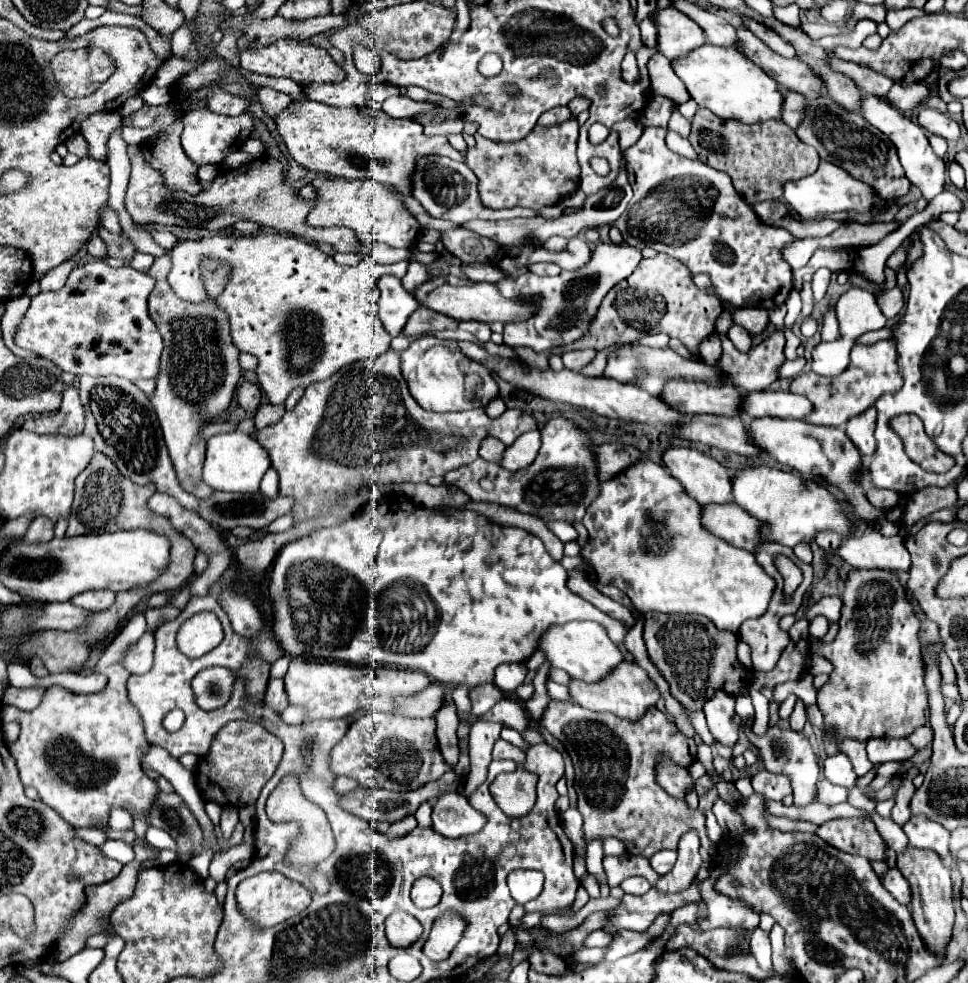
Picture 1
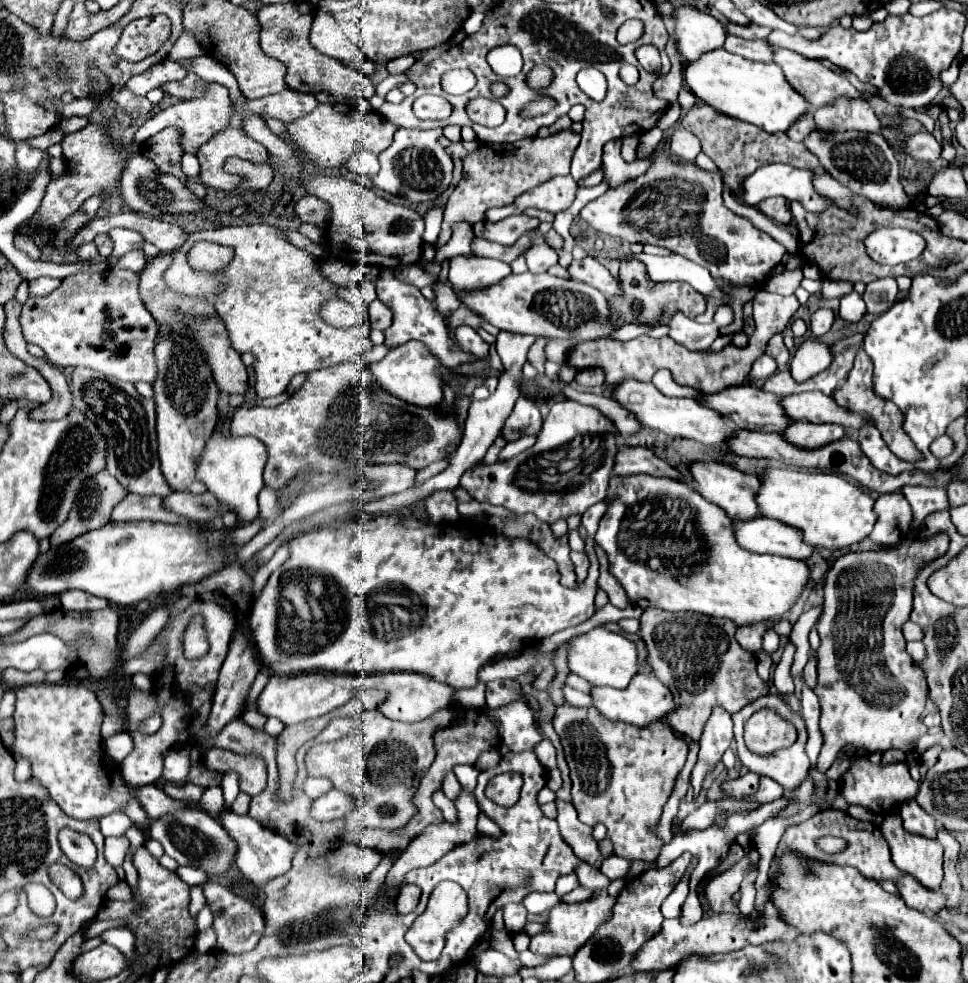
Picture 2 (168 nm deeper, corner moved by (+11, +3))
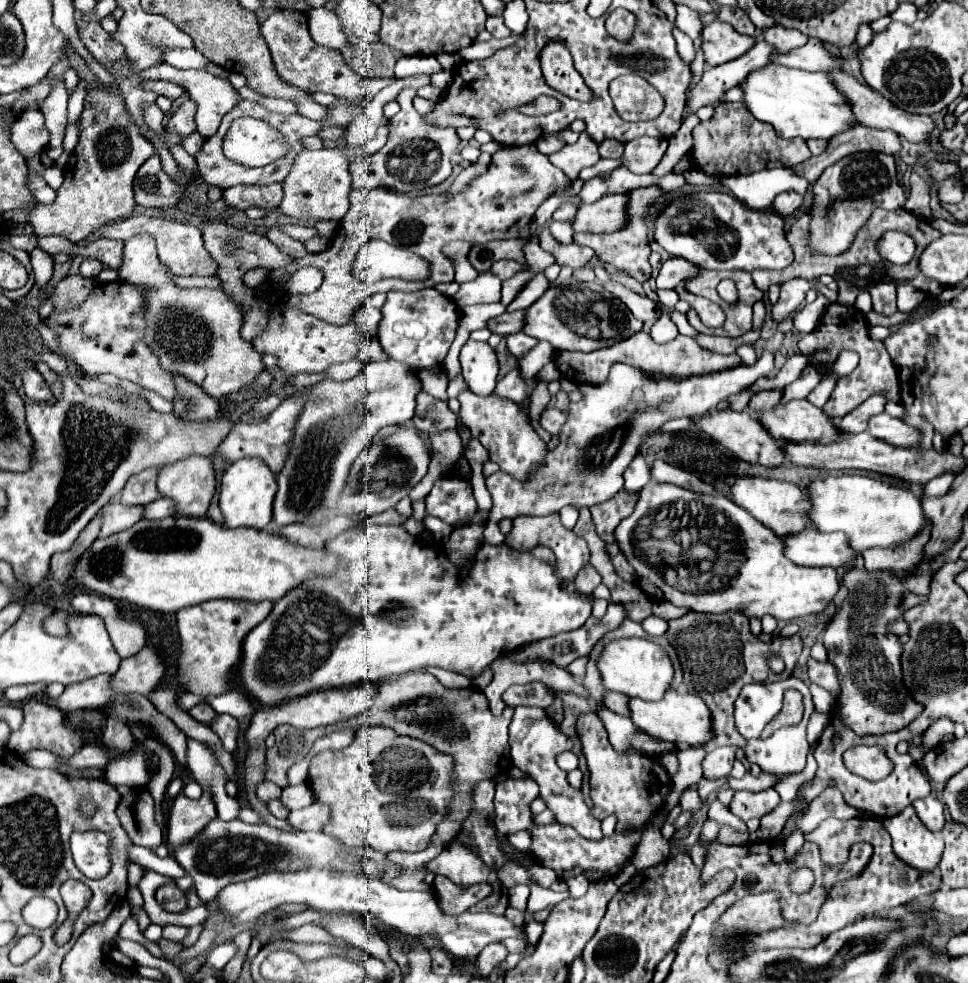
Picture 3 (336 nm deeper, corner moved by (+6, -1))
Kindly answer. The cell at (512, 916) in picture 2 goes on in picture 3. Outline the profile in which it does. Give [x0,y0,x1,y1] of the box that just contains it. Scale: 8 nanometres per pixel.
[507,886,529,910]

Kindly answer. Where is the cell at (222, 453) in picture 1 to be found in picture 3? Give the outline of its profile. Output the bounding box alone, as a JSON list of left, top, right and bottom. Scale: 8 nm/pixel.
[219,458,277,530]

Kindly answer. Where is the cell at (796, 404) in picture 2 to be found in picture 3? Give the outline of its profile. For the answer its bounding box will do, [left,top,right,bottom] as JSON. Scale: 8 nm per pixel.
[869,412,921,448]

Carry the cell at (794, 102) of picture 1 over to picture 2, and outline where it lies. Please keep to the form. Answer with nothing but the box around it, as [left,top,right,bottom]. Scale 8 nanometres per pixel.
[786,112,814,142]

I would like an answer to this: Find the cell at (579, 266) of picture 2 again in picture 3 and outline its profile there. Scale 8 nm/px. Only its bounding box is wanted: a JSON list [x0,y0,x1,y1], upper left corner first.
[603,282,661,322]

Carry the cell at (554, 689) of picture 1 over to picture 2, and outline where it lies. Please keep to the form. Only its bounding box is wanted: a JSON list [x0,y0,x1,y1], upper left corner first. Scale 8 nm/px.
[562,686,592,706]

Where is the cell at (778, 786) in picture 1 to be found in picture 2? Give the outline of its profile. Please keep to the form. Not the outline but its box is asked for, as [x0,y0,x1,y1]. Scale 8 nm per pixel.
[750,778,784,804]

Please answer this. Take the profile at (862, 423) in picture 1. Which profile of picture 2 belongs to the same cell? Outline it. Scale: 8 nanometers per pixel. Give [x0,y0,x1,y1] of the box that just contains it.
[834,350,922,462]

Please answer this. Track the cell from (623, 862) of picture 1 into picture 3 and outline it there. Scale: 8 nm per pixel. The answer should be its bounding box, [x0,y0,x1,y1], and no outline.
[509,708,603,840]

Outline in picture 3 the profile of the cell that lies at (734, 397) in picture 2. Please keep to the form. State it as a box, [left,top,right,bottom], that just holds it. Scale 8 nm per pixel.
[759,400,841,444]

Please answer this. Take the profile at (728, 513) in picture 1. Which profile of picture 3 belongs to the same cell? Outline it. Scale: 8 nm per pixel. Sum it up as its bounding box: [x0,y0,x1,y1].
[785,528,857,566]

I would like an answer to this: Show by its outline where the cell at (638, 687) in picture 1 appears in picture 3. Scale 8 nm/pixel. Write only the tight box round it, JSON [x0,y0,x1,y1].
[631,690,713,746]

